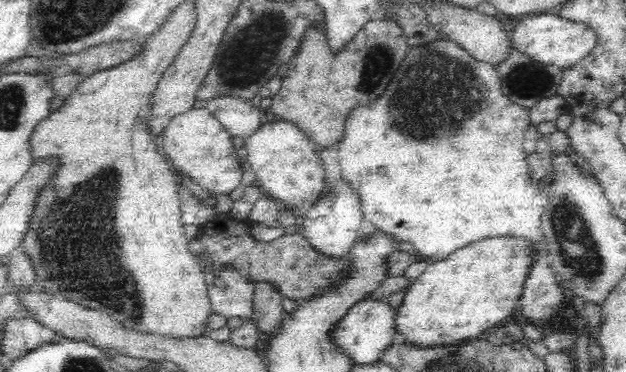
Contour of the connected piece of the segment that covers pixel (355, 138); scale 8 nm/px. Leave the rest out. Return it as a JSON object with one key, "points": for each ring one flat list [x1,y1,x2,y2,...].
{"points":[[446,36,438,37,433,41,426,44,414,45,410,52,406,53,406,57,402,62,400,68,394,78,390,80,388,88,378,98,378,100,372,100,368,104,359,105,358,108,350,110,347,114,346,122,344,122,344,132,342,140,336,146,338,150,338,160,341,168,341,177,349,180,350,185,356,189,358,195,360,195,360,201,363,211,363,217,370,220,374,224,376,229,380,229,390,235,396,235,398,239,404,242,410,242,416,248,416,253,419,256,424,256,424,260,429,263,433,263,442,259,445,259,451,252,462,248,471,242,476,242,480,238,488,238,488,236,502,236,502,234,516,234,516,236,526,236,526,238,532,238,536,240,538,244,538,256,532,270,530,270,530,276,526,278,524,284,524,294,519,302,519,307,522,310,522,314,528,322,536,325,536,327,542,327,544,329,544,340,542,342,548,348,550,354,558,354,559,352,571,353,574,351,574,342,576,342,577,334,572,331,570,326,564,326,564,324,554,323,556,320,556,314,560,312,560,304,564,301,564,289,556,283,556,276,553,270,549,267,549,254,547,254,547,241,545,236,540,234,541,230,541,217,544,208,546,207,547,200,545,196,546,187,541,186,538,182,533,182,529,177,527,154,523,151,524,133,529,128,529,110,520,107,518,104,514,104,510,101,508,96,502,91,501,81,497,72,497,66,487,64,487,62,476,60,469,52,466,52,458,43]]}

